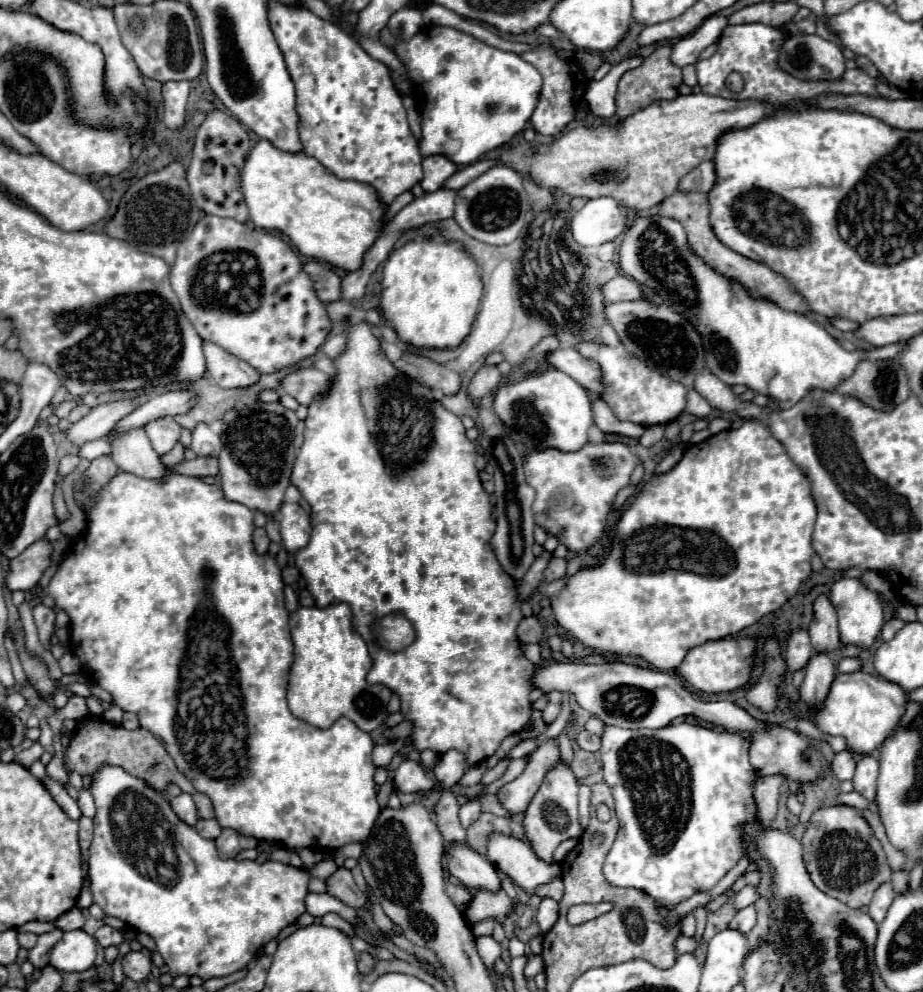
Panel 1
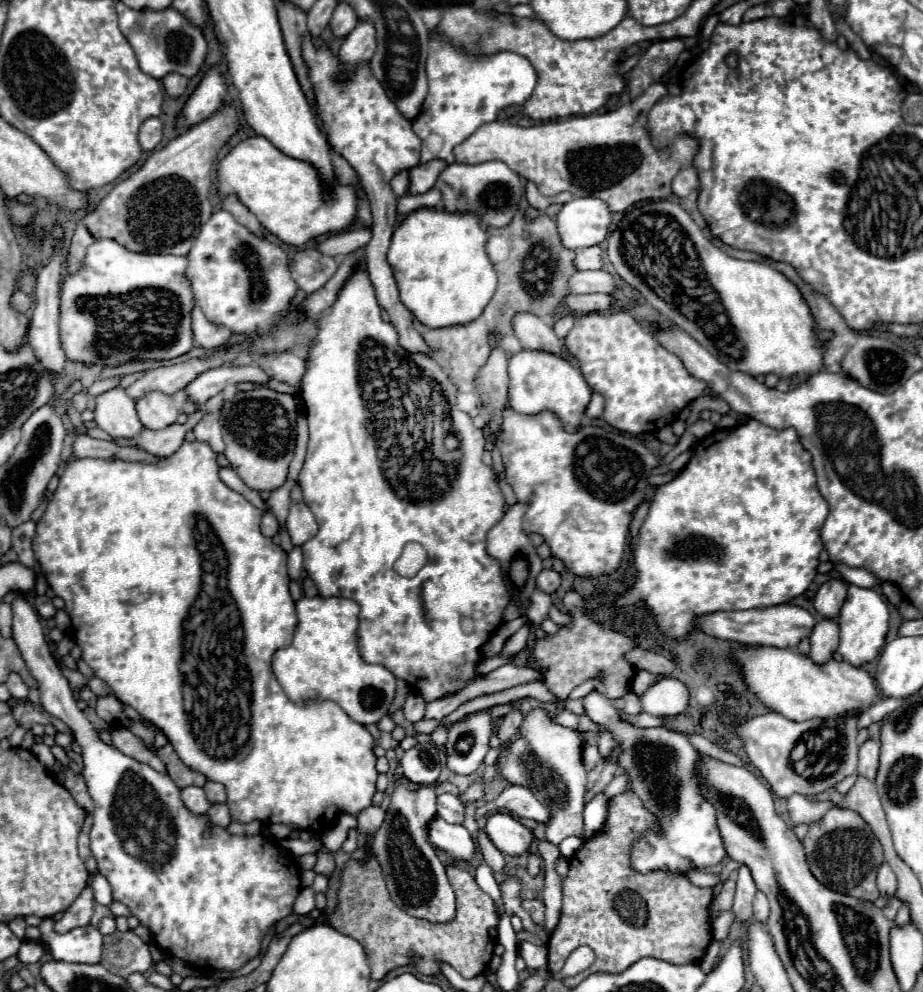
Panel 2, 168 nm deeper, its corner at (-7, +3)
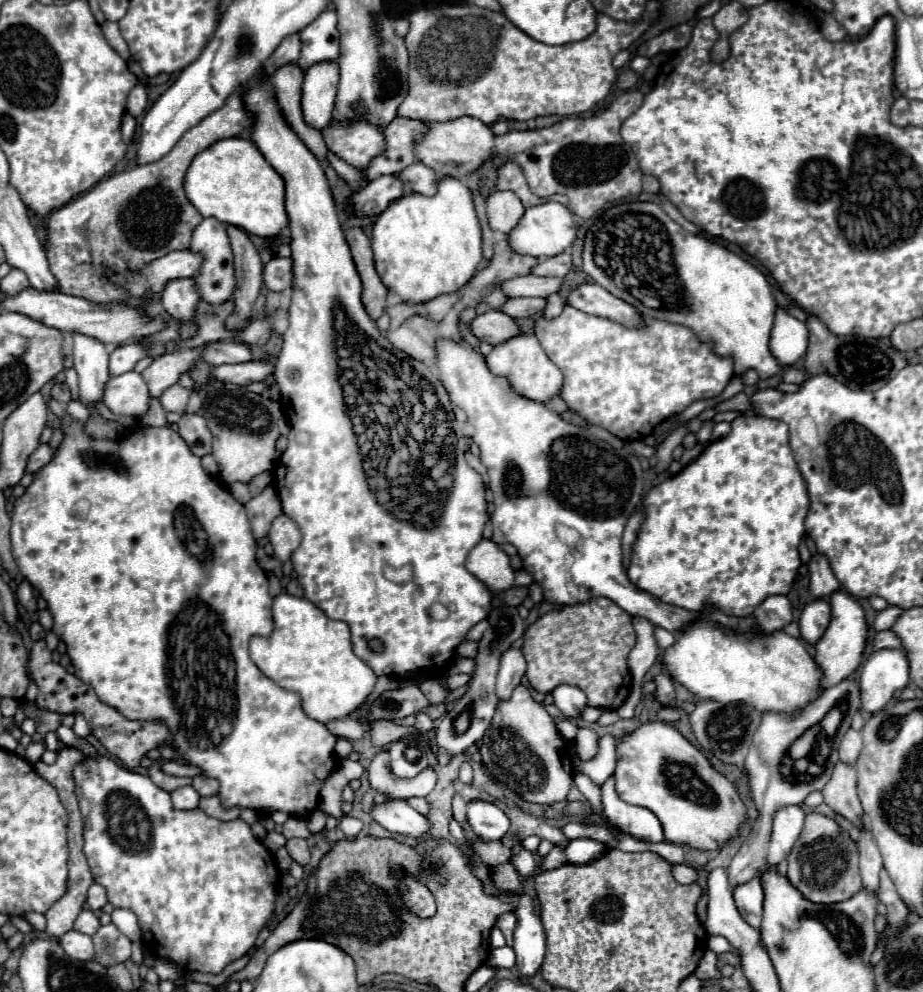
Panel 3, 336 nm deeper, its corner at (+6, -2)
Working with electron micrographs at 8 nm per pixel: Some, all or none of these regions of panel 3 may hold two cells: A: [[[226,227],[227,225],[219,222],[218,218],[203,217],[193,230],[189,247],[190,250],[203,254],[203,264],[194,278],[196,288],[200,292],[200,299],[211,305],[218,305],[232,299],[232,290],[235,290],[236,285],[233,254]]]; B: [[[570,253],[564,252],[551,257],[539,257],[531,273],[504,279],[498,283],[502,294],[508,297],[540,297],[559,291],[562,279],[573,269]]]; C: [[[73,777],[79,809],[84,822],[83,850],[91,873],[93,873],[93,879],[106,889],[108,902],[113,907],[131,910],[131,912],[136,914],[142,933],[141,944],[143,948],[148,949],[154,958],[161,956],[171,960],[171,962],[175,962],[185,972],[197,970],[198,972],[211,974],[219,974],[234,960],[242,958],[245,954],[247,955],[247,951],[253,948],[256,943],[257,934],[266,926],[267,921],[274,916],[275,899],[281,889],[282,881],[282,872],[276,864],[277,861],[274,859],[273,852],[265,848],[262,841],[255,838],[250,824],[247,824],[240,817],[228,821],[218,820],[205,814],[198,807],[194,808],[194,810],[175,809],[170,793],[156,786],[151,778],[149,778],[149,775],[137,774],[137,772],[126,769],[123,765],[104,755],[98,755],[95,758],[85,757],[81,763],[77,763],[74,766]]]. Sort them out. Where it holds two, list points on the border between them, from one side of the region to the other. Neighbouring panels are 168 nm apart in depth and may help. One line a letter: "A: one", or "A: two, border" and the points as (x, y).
A: one
B: two, border (531, 273), (539, 276), (558, 276), (561, 279)
C: one

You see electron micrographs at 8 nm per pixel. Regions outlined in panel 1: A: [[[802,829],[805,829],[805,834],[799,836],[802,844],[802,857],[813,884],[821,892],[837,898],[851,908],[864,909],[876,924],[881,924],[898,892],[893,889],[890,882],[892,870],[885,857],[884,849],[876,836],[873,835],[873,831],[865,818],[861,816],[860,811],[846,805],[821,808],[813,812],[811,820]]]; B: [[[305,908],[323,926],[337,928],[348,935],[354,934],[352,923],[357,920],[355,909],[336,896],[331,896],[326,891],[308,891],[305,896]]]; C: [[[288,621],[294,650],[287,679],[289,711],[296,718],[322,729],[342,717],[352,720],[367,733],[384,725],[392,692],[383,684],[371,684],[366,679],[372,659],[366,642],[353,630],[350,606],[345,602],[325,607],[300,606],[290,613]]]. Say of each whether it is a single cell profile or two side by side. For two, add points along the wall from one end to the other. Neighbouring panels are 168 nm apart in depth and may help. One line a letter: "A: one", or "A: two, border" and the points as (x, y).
A: two, border (889, 881), (885, 881), (872, 894), (865, 910)
B: two, border (317, 918), (324, 913), (333, 911), (351, 923)
C: one

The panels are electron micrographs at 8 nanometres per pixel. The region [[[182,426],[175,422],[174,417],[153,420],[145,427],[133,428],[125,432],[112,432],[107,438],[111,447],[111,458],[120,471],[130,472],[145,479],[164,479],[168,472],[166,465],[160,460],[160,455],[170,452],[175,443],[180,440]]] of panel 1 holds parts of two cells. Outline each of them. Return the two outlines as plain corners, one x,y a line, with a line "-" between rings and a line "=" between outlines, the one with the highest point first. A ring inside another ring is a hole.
174,417
153,420
144,429
157,455
170,452
182,434
182,426
175,422
=
144,427
125,432
112,432
107,438
111,458
120,471
130,472
145,479
164,479
168,472
160,455
154,452

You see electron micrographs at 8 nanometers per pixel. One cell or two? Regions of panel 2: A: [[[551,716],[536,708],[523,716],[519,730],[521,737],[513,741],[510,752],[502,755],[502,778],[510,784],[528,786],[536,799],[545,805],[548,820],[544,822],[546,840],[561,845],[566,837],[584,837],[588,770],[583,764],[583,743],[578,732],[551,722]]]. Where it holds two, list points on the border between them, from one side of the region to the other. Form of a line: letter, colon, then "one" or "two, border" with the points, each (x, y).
A: one

